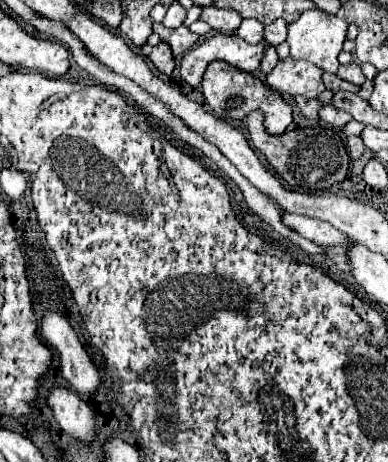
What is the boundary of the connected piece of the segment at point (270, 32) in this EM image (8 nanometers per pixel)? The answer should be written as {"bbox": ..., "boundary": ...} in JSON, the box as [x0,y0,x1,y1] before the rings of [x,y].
{"bbox":[265,19,287,47],"boundary":[[[277,19],[273,21],[271,25],[265,27],[265,39],[275,47],[279,43],[283,43],[287,37],[287,23],[283,19]]]}

